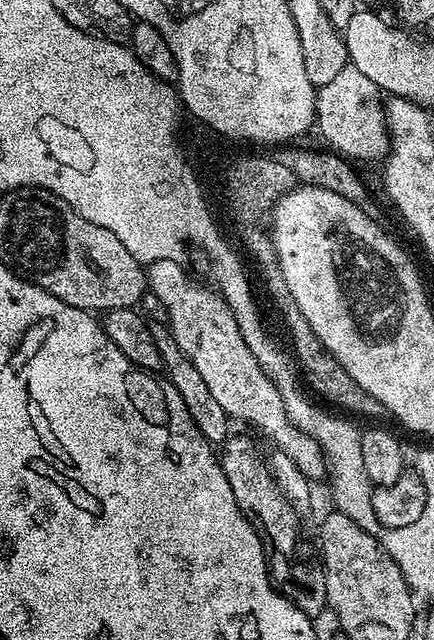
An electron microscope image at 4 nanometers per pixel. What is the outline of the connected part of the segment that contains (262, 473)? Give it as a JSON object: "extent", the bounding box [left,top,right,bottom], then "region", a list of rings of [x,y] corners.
{"extent":[218,433,322,609],"region":[[[236,433],[229,434],[224,440],[222,450],[218,458],[226,473],[226,481],[230,481],[234,501],[238,501],[242,514],[252,520],[256,530],[270,548],[271,554],[273,551],[274,554],[284,558],[277,567],[276,564],[274,567],[275,578],[279,580],[279,590],[305,609],[318,606],[322,603],[322,595],[319,590],[312,591],[311,569],[304,567],[300,559],[288,559],[295,553],[296,546],[300,543],[300,519],[296,516],[299,514],[297,508],[288,503],[287,497],[280,492],[265,452],[260,452],[259,445],[250,436]]]}

